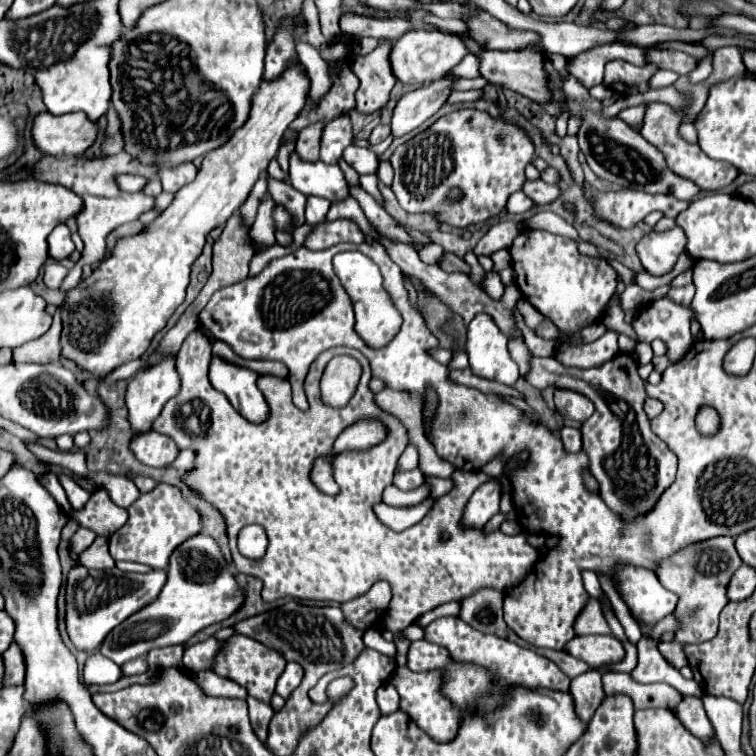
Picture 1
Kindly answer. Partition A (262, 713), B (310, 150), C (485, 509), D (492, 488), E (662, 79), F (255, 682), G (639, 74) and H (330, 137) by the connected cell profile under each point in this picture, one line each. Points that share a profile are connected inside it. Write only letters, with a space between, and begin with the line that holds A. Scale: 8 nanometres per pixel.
A
B
C D
E
F
G
H

